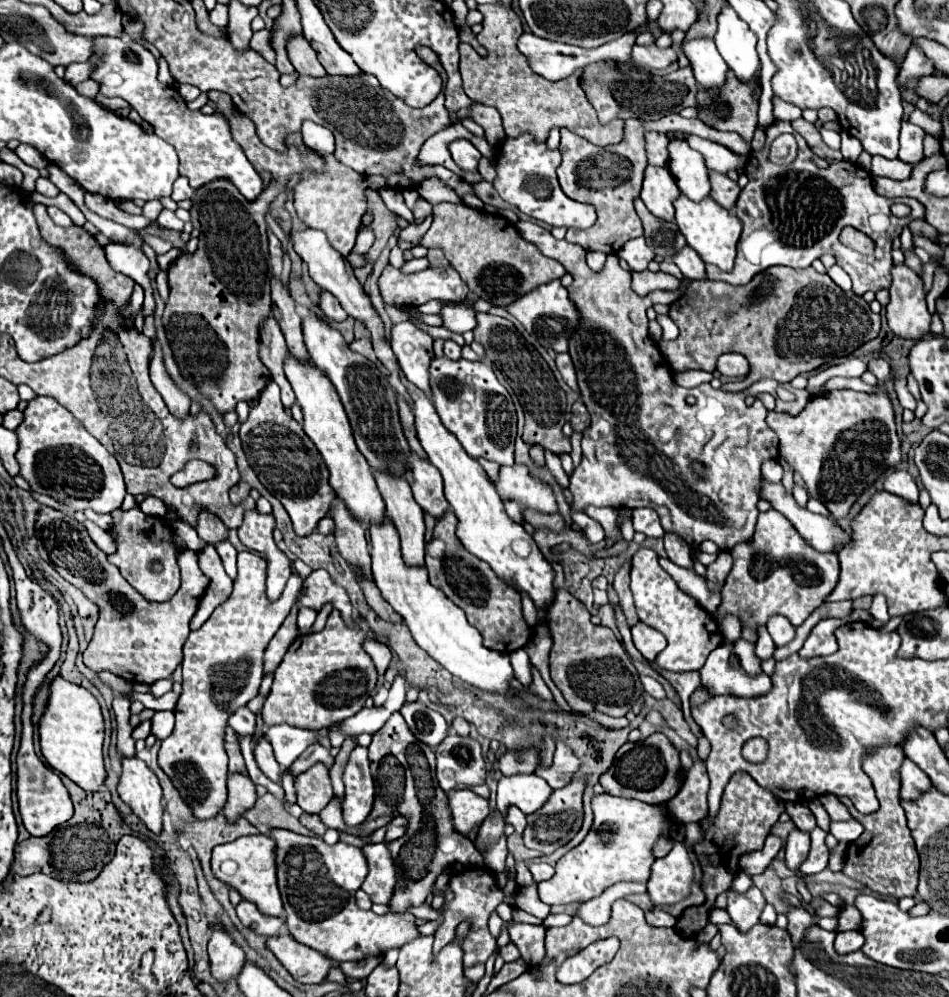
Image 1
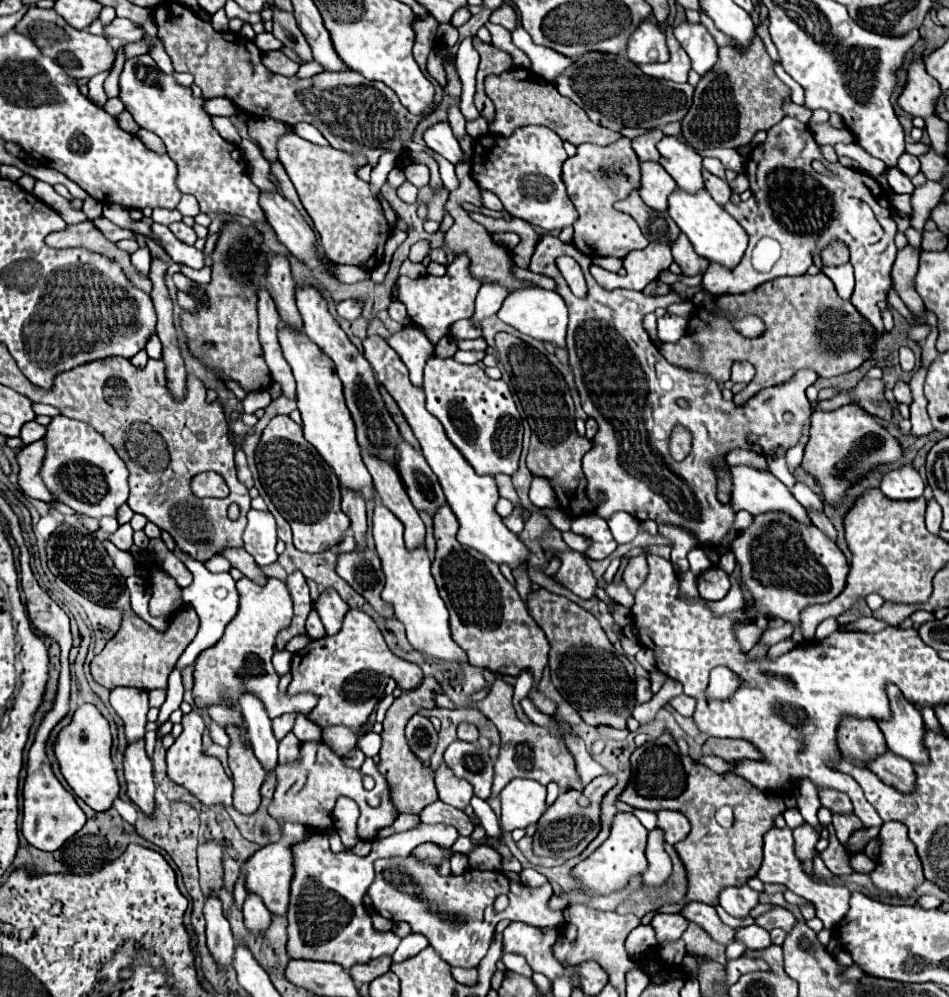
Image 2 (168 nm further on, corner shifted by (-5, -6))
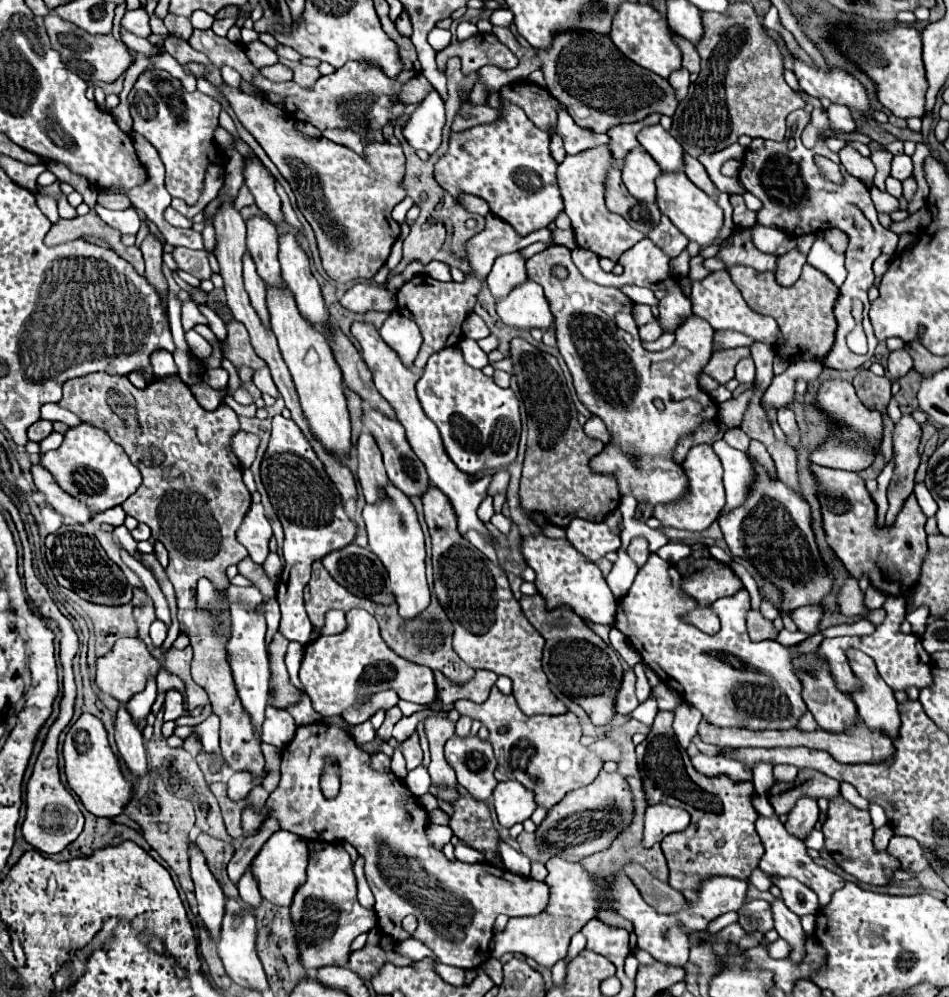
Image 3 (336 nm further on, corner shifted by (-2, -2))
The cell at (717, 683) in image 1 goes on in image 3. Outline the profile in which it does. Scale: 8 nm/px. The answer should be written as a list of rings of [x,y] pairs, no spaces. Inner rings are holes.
[[[660,683],[658,687],[652,687],[650,695],[656,699],[658,709],[666,709],[666,711],[674,711],[680,701],[680,695],[676,691],[672,691],[670,687],[666,687],[664,683]]]

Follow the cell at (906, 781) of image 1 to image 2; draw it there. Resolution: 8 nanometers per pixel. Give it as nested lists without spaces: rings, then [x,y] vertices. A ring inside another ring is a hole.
[[[887,751],[879,755],[871,767],[869,767],[879,779],[891,787],[895,787],[899,793],[911,793],[915,789],[915,771],[913,765],[907,759],[901,759],[899,755]]]

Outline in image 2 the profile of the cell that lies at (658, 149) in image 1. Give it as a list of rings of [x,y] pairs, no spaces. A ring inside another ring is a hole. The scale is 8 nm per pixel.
[[[655,129],[647,135],[641,135],[637,139],[633,139],[633,149],[637,153],[637,157],[641,161],[659,161],[659,151],[657,151],[657,143],[663,137],[661,129]]]

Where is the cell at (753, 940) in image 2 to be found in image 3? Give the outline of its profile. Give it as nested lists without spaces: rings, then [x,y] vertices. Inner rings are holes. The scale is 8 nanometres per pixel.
[[[778,939],[778,941],[770,943],[770,945],[766,945],[766,949],[776,959],[784,959],[784,957],[788,957],[788,951],[792,951],[784,939]]]

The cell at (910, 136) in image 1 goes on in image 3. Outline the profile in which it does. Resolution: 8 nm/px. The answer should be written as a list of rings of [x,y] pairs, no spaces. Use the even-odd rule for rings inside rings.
[[[896,155],[892,159],[892,171],[890,171],[890,175],[894,179],[898,179],[898,181],[908,179],[912,175],[912,159],[908,155]]]

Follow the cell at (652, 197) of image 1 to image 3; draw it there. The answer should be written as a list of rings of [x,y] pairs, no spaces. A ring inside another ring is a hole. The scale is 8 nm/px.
[[[632,149],[622,161],[622,181],[632,197],[652,203],[656,199],[656,177],[660,175],[658,163],[642,149]]]

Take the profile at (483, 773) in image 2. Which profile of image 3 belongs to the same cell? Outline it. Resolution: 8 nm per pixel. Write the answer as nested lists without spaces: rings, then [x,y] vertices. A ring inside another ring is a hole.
[[[452,737],[446,743],[446,761],[460,785],[478,801],[488,801],[496,787],[496,759],[490,741],[478,737]]]

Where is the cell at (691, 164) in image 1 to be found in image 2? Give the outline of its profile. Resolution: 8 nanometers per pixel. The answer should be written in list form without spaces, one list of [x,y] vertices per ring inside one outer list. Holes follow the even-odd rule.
[[[663,137],[657,143],[657,149],[661,153],[661,165],[665,171],[675,179],[677,187],[687,193],[699,193],[703,191],[703,157],[681,143],[677,137]]]

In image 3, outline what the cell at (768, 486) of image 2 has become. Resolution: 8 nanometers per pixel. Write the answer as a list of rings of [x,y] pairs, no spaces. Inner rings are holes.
[[[716,441],[712,445],[714,453],[720,457],[724,467],[724,487],[726,487],[726,511],[740,507],[748,497],[748,487],[754,481],[754,469],[748,461],[748,455],[728,447],[724,441]]]

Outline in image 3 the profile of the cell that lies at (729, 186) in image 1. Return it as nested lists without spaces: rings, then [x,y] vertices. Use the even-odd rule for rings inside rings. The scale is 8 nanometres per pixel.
[[[684,153],[684,173],[686,173],[686,177],[688,177],[696,187],[700,187],[704,193],[708,193],[708,195],[714,195],[714,193],[716,193],[716,187],[714,187],[714,183],[708,179],[708,173],[706,173],[706,169],[702,167],[702,163],[700,163],[698,159],[694,159],[692,155],[688,155],[688,153]]]

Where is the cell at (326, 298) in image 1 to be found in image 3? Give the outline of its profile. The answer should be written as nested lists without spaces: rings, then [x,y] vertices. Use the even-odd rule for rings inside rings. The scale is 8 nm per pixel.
[[[356,283],[352,285],[344,297],[340,299],[342,307],[354,311],[354,313],[368,313],[368,311],[394,311],[396,309],[396,297],[386,289],[372,283]]]

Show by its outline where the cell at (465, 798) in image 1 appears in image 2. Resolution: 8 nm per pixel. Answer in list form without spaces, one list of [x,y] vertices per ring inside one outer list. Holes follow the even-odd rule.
[[[445,763],[435,771],[435,785],[439,791],[439,799],[461,811],[469,805],[473,797],[471,783],[465,779],[455,779],[455,775],[447,769]]]

